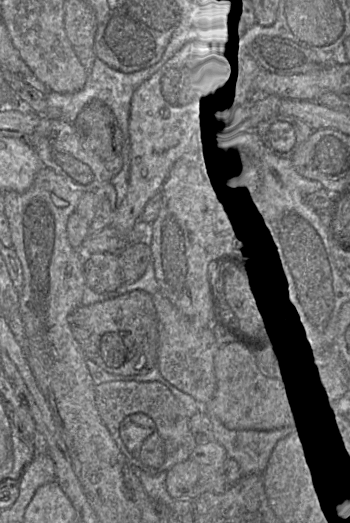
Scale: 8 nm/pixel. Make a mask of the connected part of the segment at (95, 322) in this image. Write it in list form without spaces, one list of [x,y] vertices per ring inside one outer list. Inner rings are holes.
[[[134,290],[91,305],[81,304],[71,314],[70,324],[86,360],[97,362],[107,371],[147,374],[158,366],[158,316],[153,295],[146,291]]]

